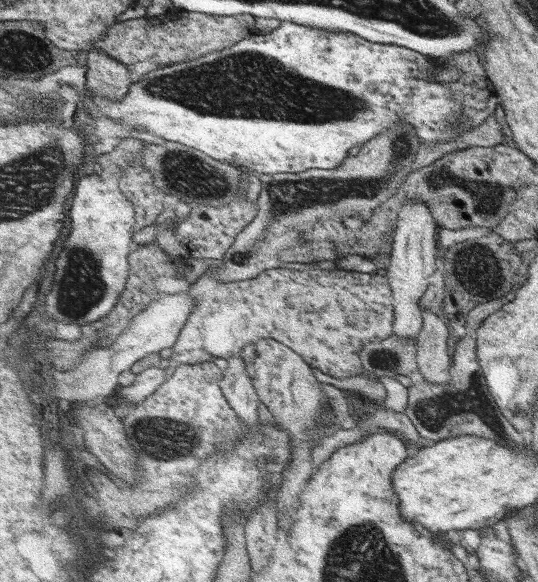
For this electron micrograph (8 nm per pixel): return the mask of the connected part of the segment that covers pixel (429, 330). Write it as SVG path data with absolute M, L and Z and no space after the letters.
M422 308L423 328L418 337L418 364L424 378L433 384L452 381L452 363L449 356L449 328L428 308Z

